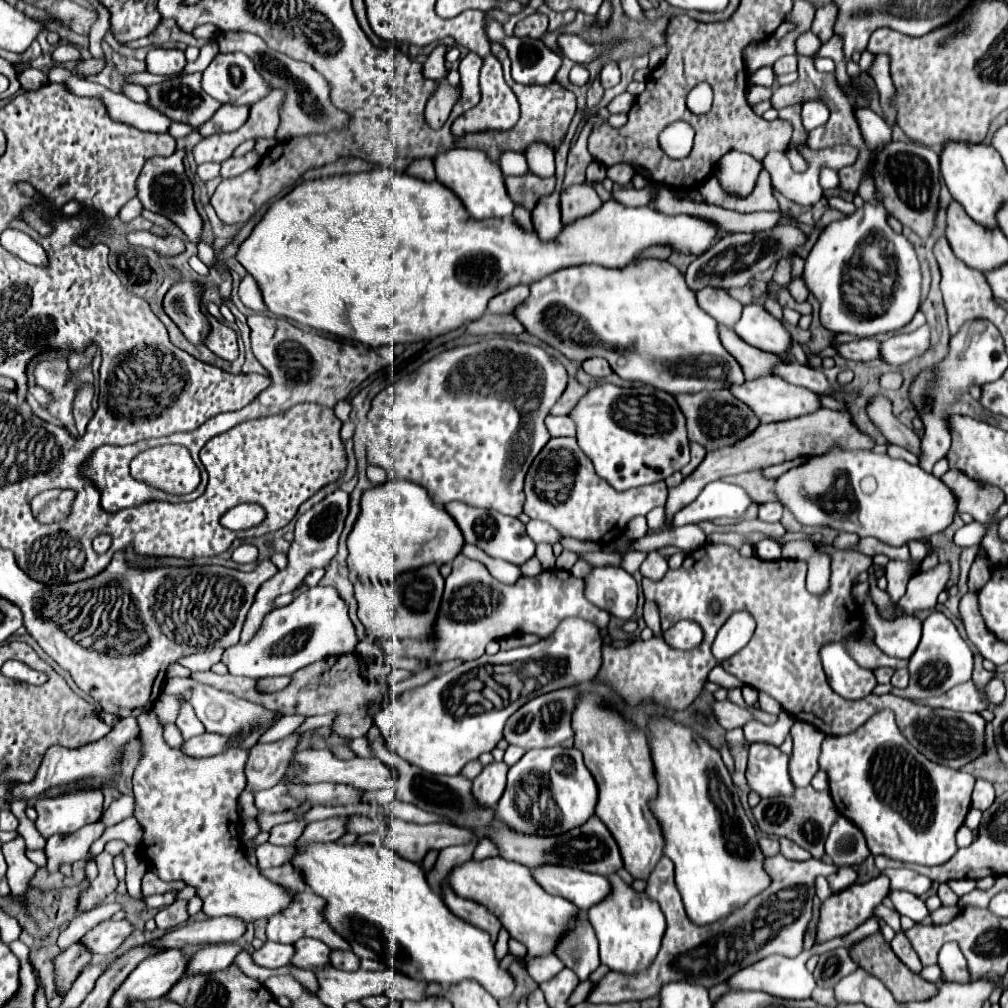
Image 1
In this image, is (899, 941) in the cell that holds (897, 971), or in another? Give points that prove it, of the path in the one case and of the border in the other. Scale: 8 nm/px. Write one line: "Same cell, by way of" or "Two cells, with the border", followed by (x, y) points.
Two cells, with the border (890, 943), (894, 954), (912, 972), (920, 973)

